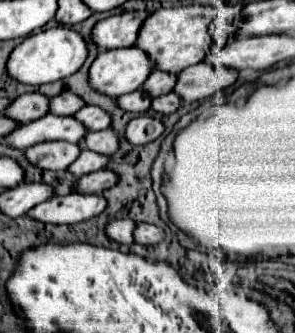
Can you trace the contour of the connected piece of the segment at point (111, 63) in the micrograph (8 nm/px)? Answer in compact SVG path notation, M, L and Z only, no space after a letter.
M138 47L102 51L90 67L90 83L100 93L120 97L140 89L154 71L154 61Z

